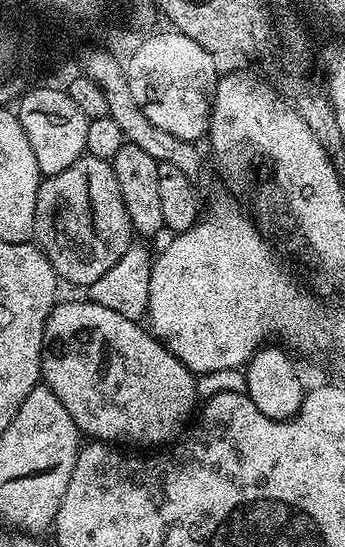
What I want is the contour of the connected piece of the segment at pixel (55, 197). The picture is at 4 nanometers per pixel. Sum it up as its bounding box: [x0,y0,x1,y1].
[33,155,135,287]

